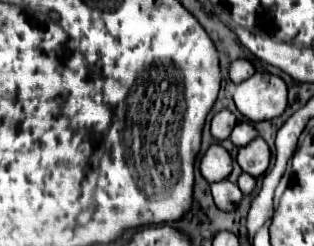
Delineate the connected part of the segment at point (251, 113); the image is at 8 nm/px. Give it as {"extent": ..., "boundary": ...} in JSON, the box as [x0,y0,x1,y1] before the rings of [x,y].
{"extent":[234,72,286,122],"boundary":[[[256,72],[234,90],[234,104],[250,122],[272,120],[286,110],[286,84],[270,72]]]}

